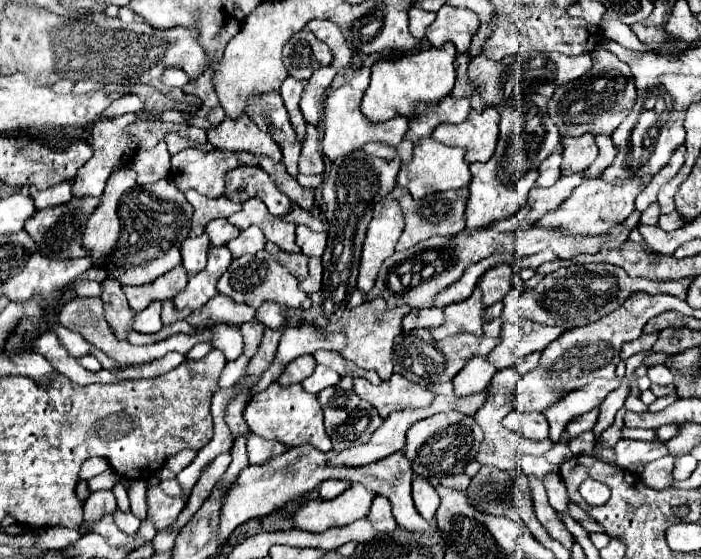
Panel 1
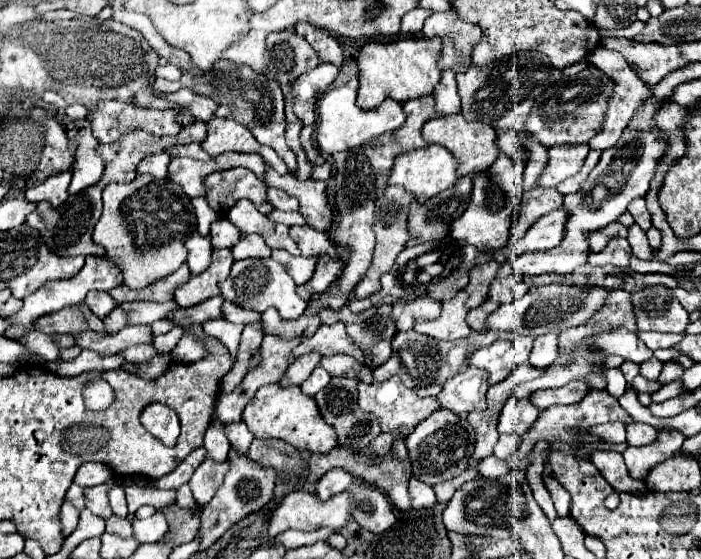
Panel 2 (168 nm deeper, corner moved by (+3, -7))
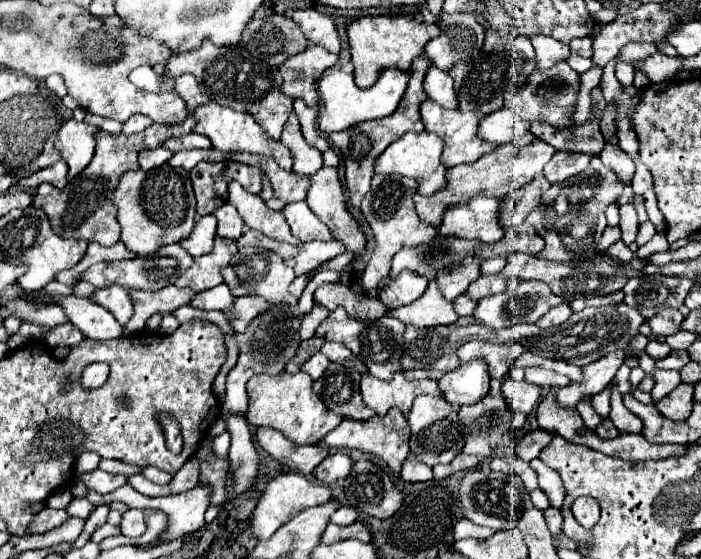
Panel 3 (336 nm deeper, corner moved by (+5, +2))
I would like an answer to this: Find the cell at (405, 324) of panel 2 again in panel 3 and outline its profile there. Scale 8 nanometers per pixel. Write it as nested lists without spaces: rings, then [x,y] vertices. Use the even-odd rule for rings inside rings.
[[[402,271],[396,279],[386,281],[386,285],[380,285],[380,301],[386,305],[386,309],[396,309],[402,305],[410,305],[426,291],[428,281],[412,271]]]

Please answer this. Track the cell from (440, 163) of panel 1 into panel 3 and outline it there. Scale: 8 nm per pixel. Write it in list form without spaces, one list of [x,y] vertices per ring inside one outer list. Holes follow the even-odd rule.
[[[422,131],[422,133],[406,133],[404,137],[400,137],[398,141],[394,141],[392,145],[386,147],[386,151],[376,159],[374,163],[374,171],[376,173],[396,173],[396,175],[404,175],[404,177],[412,177],[418,181],[418,191],[420,195],[434,195],[440,189],[444,189],[444,181],[446,181],[446,169],[440,163],[440,153],[442,153],[442,139],[436,137],[434,133]]]

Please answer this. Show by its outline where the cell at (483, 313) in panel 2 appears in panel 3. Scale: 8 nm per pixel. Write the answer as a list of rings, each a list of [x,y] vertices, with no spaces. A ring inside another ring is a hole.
[[[462,295],[462,297],[458,297],[458,299],[454,299],[452,301],[454,303],[454,309],[456,309],[456,313],[460,315],[460,317],[466,317],[466,315],[472,315],[474,311],[474,305],[476,305],[476,301],[472,301],[472,299],[468,299],[466,295]]]

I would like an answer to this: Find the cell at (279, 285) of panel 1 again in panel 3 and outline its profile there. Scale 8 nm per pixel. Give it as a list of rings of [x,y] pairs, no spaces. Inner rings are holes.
[[[242,247],[230,261],[228,267],[222,269],[224,275],[224,283],[230,287],[232,295],[240,297],[240,295],[258,295],[264,297],[270,303],[284,303],[294,307],[298,303],[296,297],[290,295],[288,285],[294,281],[294,269],[274,251],[266,251],[266,249],[258,249],[258,247]]]

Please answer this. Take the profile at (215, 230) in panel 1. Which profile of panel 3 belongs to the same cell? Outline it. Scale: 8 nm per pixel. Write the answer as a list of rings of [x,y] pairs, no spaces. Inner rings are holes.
[[[224,203],[220,209],[214,211],[214,217],[218,219],[218,235],[226,239],[238,239],[244,231],[244,221],[238,215],[236,207],[230,203]]]

